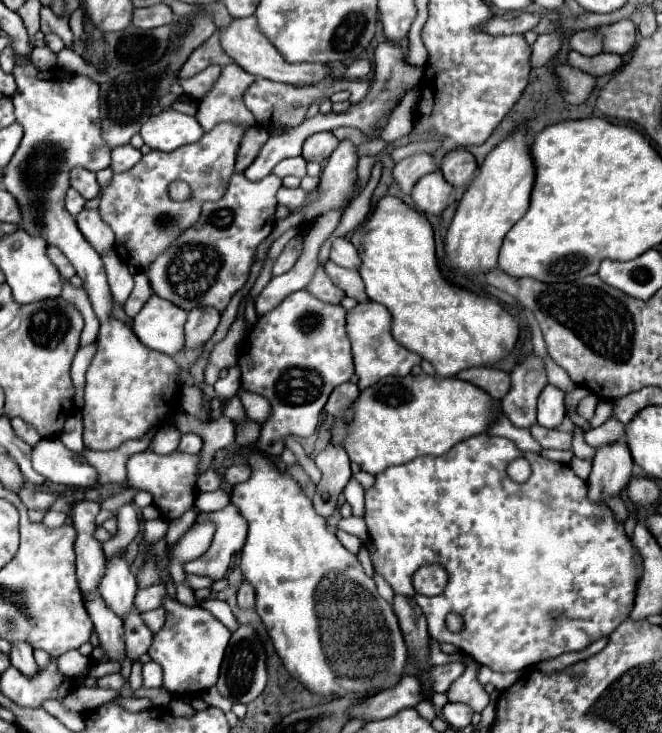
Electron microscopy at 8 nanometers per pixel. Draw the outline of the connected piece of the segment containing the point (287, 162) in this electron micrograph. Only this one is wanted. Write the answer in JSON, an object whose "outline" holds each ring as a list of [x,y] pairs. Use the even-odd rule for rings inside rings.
{"outline":[[[292,157],[292,159],[284,159],[280,161],[274,169],[274,175],[286,177],[286,175],[296,175],[296,177],[304,177],[306,175],[306,161],[302,157]]]}

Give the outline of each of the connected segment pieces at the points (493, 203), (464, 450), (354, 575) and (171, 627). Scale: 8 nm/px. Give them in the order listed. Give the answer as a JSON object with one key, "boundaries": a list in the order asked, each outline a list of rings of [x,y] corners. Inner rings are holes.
{"boundaries":[[[[512,129],[512,133],[486,155],[476,179],[460,199],[446,233],[446,257],[452,267],[460,271],[486,273],[498,265],[498,251],[504,235],[518,219],[524,217],[530,205],[530,193],[536,179],[530,145],[532,139],[528,129]]],[[[482,433],[482,435],[474,435],[474,437],[468,437],[460,443],[456,443],[448,453],[444,453],[440,457],[416,457],[414,461],[408,461],[404,465],[388,467],[386,471],[378,473],[374,479],[376,479],[374,485],[370,489],[366,489],[366,493],[364,493],[364,497],[366,497],[364,521],[368,525],[370,541],[376,547],[374,569],[378,569],[384,575],[384,579],[390,583],[390,587],[396,593],[418,601],[418,605],[422,607],[422,611],[428,619],[428,633],[434,641],[452,643],[458,647],[458,651],[472,657],[476,663],[486,665],[492,671],[508,673],[508,671],[522,671],[530,665],[554,659],[562,653],[582,651],[592,641],[598,641],[600,637],[608,637],[624,619],[628,619],[634,599],[636,599],[636,577],[640,577],[640,553],[636,553],[636,549],[632,549],[632,539],[626,535],[624,523],[614,517],[612,509],[606,505],[592,505],[592,501],[588,501],[586,481],[582,481],[568,465],[542,459],[538,453],[532,453],[532,451],[520,451],[512,441],[508,441],[504,437],[494,437],[494,435]],[[518,457],[524,457],[532,467],[532,475],[526,483],[516,483],[506,475],[508,463],[512,463]],[[426,563],[440,563],[448,571],[448,585],[436,597],[418,595],[412,587],[412,573],[420,565],[426,565]],[[448,613],[458,613],[464,619],[462,631],[452,633],[446,627],[444,617]]],[[[258,451],[248,457],[248,465],[252,467],[250,479],[234,485],[232,491],[232,503],[248,521],[240,569],[256,591],[256,613],[266,625],[284,667],[308,691],[328,699],[338,699],[348,693],[368,697],[370,693],[396,687],[404,677],[408,651],[392,605],[378,595],[374,579],[364,573],[356,555],[326,529],[326,519],[314,511],[312,501],[292,477],[280,473],[276,465]]],[[[170,597],[164,599],[166,623],[154,635],[148,655],[164,669],[164,689],[174,695],[184,693],[200,693],[210,689],[218,681],[220,663],[230,639],[230,631],[206,609],[202,607],[186,607]]]]}

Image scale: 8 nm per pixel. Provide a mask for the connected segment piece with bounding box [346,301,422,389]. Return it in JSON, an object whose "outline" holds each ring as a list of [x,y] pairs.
{"outline":[[[368,301],[368,303],[358,303],[348,315],[346,315],[346,331],[352,343],[352,357],[356,365],[356,375],[358,375],[358,387],[366,389],[368,385],[374,385],[382,377],[388,375],[408,375],[414,365],[420,365],[422,357],[418,353],[412,353],[404,349],[400,343],[394,341],[392,337],[392,315],[384,305]]]}

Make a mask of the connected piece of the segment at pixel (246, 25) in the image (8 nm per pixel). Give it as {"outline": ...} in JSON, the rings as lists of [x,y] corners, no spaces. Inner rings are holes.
{"outline":[[[254,17],[248,19],[236,19],[230,27],[220,29],[220,41],[224,51],[250,75],[256,77],[264,77],[276,83],[286,83],[286,85],[316,85],[320,81],[324,81],[326,77],[332,75],[332,67],[324,65],[324,63],[288,63],[280,51],[264,37],[264,33],[260,33],[260,27],[256,25]]]}

